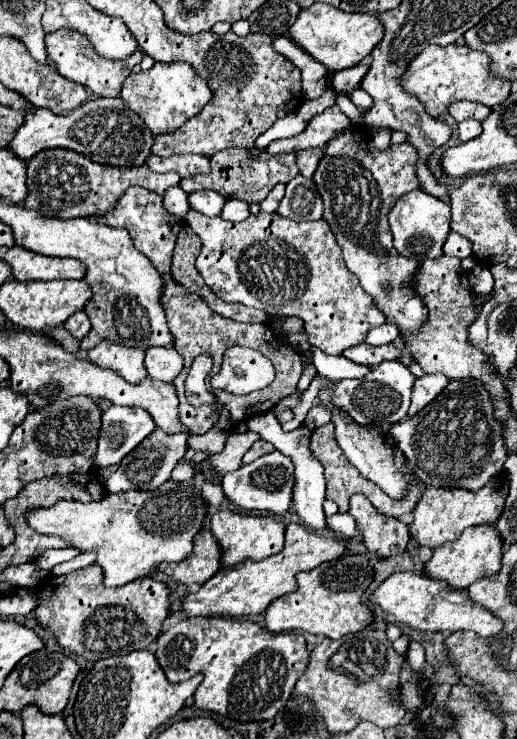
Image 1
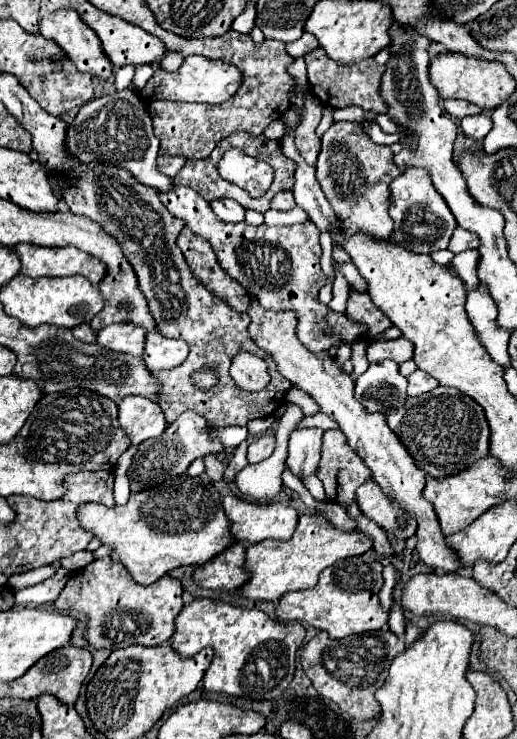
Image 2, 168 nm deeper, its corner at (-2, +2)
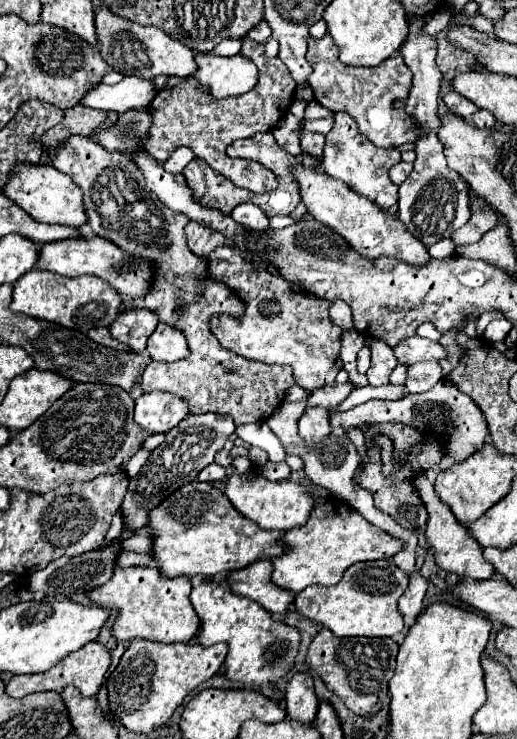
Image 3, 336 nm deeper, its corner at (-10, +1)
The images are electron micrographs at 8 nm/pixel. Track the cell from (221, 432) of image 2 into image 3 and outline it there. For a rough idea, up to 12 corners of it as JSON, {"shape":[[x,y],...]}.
{"shape":[[265,423],[237,427],[243,443],[285,461],[283,445]]}

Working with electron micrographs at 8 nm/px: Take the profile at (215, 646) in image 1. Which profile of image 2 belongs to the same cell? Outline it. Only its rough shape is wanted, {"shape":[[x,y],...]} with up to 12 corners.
{"shape":[[195,598],[171,646],[211,646],[205,690],[279,698],[303,646],[299,622]]}

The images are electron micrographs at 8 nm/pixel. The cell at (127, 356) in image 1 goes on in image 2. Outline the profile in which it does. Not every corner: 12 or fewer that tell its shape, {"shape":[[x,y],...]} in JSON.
{"shape":[[131,322],[103,328],[97,342],[107,350],[141,356],[145,330]]}

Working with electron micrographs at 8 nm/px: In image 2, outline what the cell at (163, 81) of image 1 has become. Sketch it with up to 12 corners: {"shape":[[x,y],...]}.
{"shape":[[187,56],[155,70],[145,102],[221,104],[241,86],[235,64]]}

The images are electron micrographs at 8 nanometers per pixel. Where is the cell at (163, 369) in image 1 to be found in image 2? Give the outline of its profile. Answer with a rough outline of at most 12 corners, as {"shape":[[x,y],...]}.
{"shape":[[147,334],[143,360],[151,372],[187,358],[183,340]]}

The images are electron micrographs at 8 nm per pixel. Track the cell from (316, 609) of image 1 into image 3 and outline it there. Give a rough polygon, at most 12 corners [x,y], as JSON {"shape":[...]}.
{"shape":[[351,565],[293,605],[337,637],[393,637],[407,575]]}

